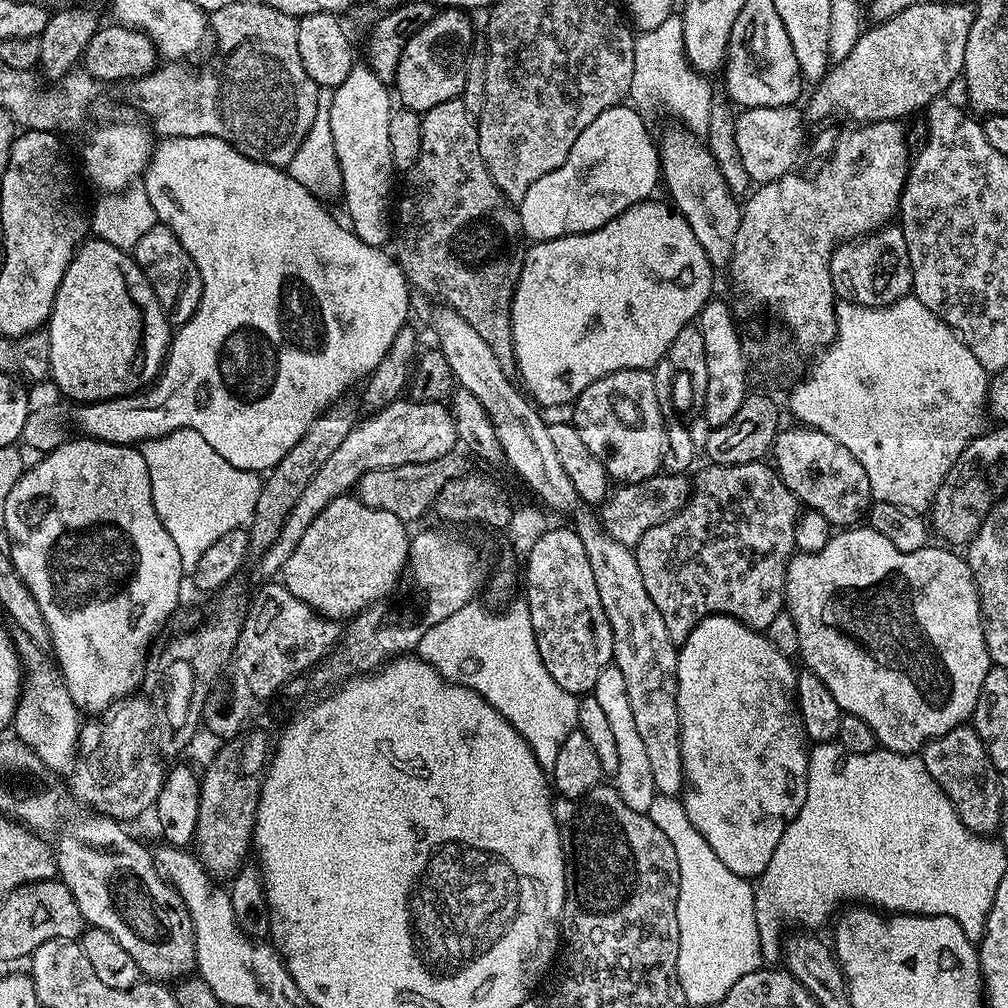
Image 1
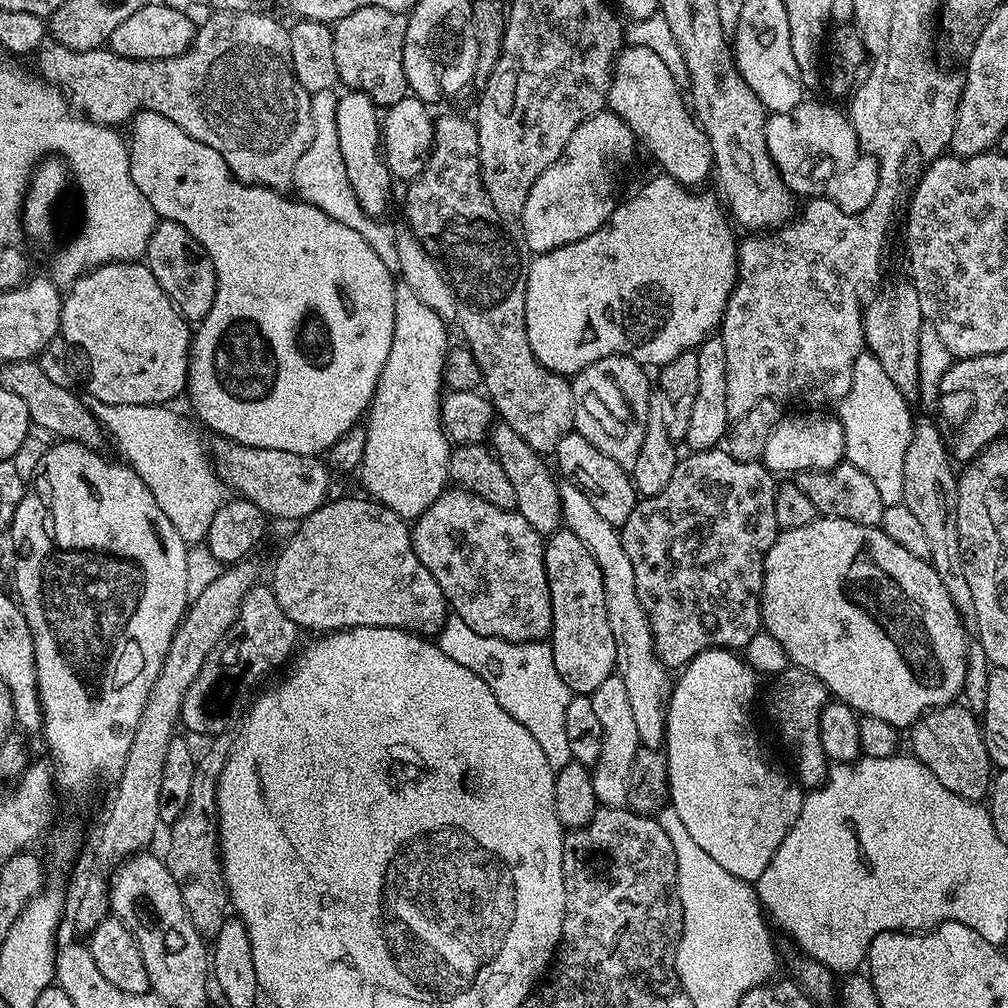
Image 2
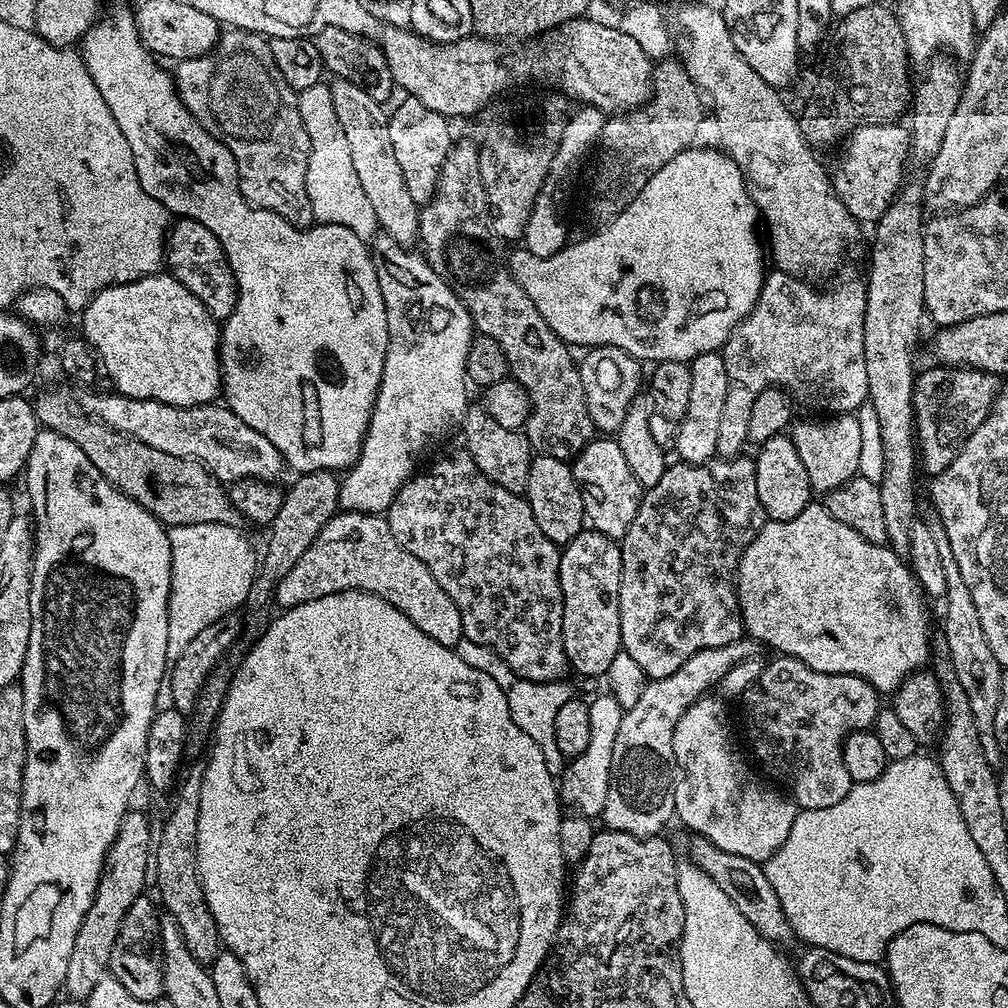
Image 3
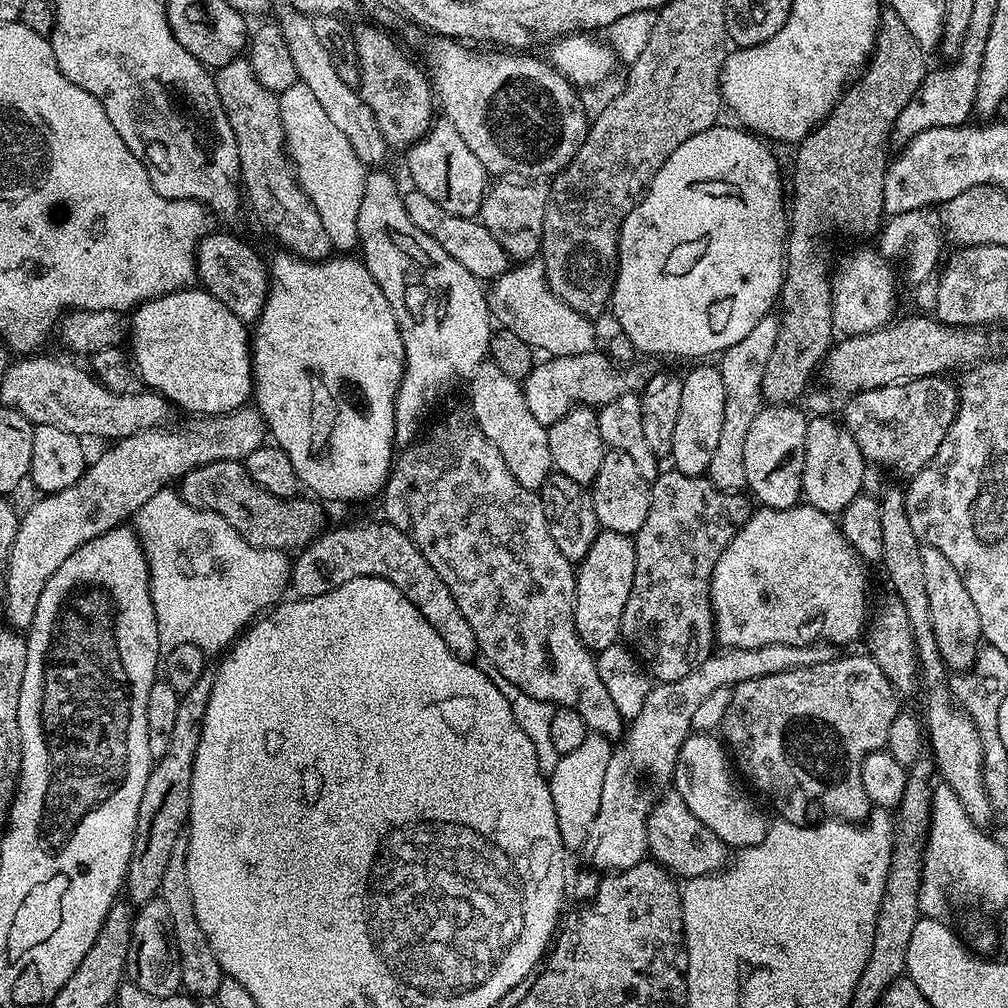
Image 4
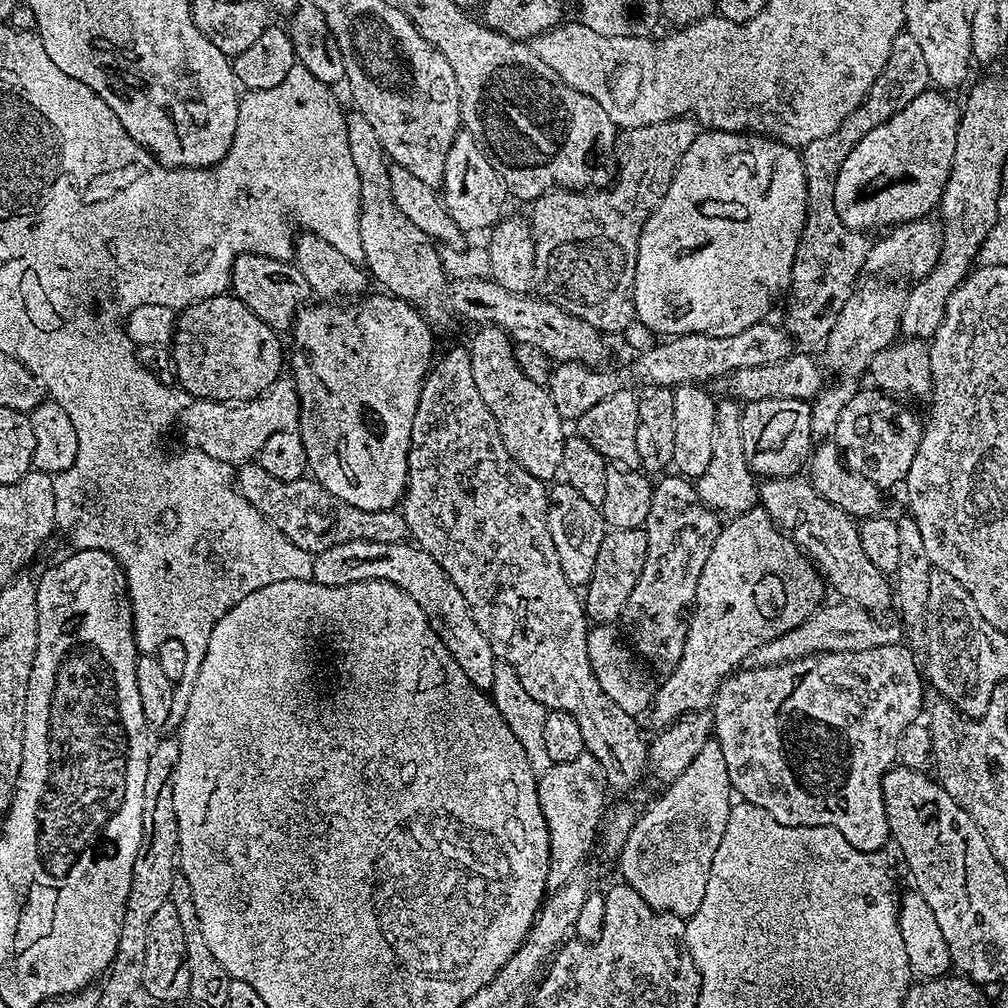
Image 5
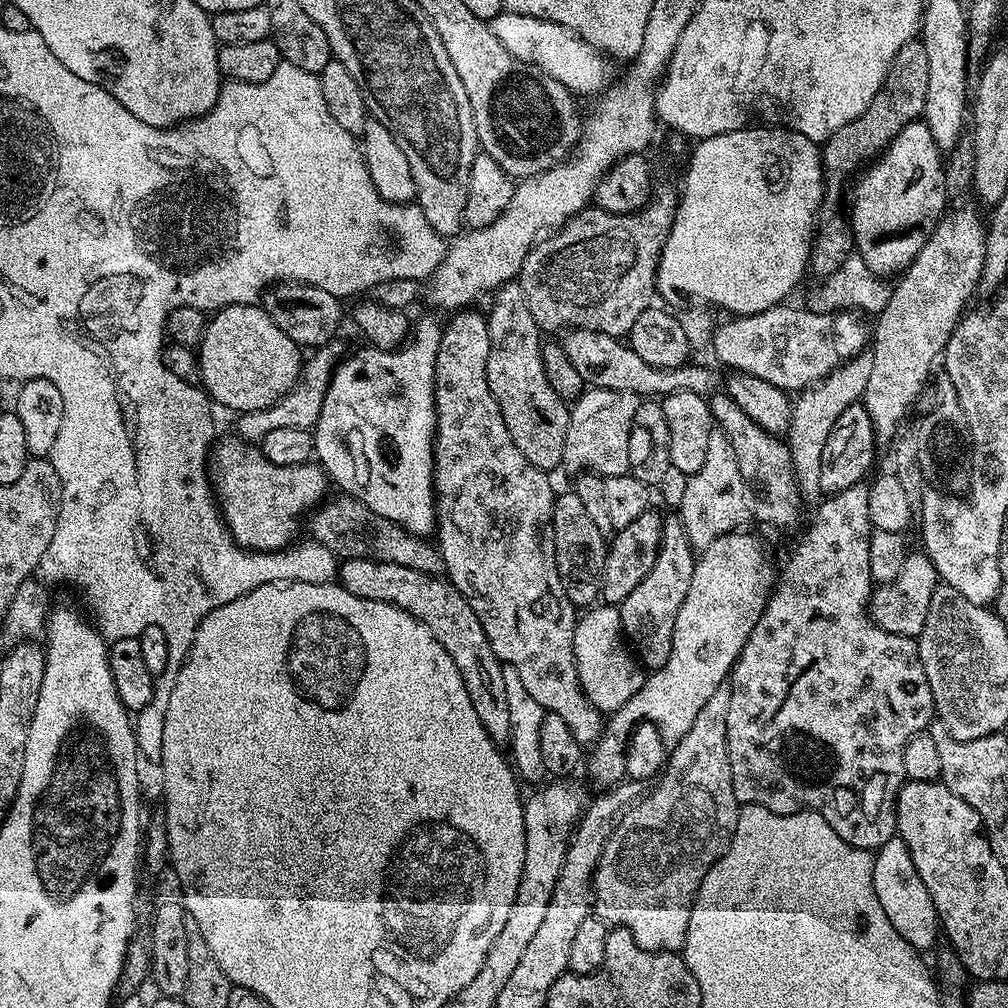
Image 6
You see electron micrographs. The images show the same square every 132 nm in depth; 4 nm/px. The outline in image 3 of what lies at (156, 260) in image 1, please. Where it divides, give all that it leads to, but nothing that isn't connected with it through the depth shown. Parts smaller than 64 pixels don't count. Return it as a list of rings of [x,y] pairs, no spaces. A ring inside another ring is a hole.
[[[177,219],[166,237],[164,258],[171,276],[182,282],[182,286],[186,286],[186,290],[190,290],[190,294],[194,294],[194,298],[198,298],[198,302],[210,310],[216,321],[228,319],[236,305],[236,279],[222,250],[222,242],[218,242],[218,238],[214,238],[214,234],[210,234],[202,222]]]

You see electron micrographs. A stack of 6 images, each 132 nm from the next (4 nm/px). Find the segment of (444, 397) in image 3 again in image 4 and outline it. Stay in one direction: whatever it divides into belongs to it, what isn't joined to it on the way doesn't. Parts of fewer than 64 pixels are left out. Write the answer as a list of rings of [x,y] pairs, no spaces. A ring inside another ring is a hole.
[[[384,170],[369,171],[364,178],[362,206],[358,206],[358,248],[359,251],[364,251],[364,265],[370,270],[374,282],[378,282],[378,290],[386,294],[386,302],[390,302],[390,310],[394,310],[394,318],[402,334],[404,373],[394,406],[394,434],[397,445],[407,446],[421,435],[422,429],[429,423],[428,415],[431,414],[436,399],[443,392],[450,391],[455,384],[460,384],[463,380],[464,383],[471,381],[478,366],[485,363],[494,321],[487,308],[485,285],[472,276],[470,270],[462,266],[462,262],[454,262],[454,258],[450,258],[450,254],[446,254],[446,250],[442,250],[442,246],[438,246],[438,242],[434,242],[430,234],[422,234],[422,230],[418,230],[414,222],[410,222],[404,196],[396,185],[395,178],[388,172],[380,171]]]

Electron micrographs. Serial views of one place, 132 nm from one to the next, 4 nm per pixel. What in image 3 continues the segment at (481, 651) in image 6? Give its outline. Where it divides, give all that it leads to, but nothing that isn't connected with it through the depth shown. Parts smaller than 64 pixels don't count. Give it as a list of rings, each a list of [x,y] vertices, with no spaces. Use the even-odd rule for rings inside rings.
[[[337,511],[330,522],[322,526],[318,538],[310,542],[310,550],[306,550],[306,554],[302,554],[302,558],[298,558],[298,563],[290,569],[290,574],[278,582],[275,603],[281,609],[293,608],[318,598],[326,598],[326,594],[338,594],[346,590],[369,592],[390,602],[390,606],[402,610],[402,614],[406,614],[406,618],[410,618],[410,622],[414,622],[422,634],[430,634],[430,638],[442,646],[454,650],[464,639],[462,614],[458,614],[458,606],[454,606],[454,602],[450,602],[450,594],[438,586],[438,578],[434,578],[434,574],[430,574],[430,570],[426,570],[426,566],[418,562],[410,550],[398,546],[398,538],[390,534],[390,526],[383,515],[367,516],[364,512]]]

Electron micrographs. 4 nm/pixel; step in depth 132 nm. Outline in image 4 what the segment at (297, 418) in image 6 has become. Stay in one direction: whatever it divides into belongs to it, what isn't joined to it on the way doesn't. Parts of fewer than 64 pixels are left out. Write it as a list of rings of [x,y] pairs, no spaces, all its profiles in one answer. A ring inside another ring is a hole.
[[[245,406],[223,416],[197,419],[197,424],[189,428],[170,428],[161,426],[136,433],[124,439],[117,439],[96,461],[85,467],[84,473],[69,488],[61,492],[49,492],[41,495],[37,504],[28,508],[28,513],[19,517],[20,525],[8,552],[8,572],[2,578],[4,584],[4,616],[9,625],[16,630],[27,630],[34,622],[34,610],[38,610],[38,598],[46,590],[46,582],[86,542],[121,527],[127,518],[135,517],[139,508],[147,508],[150,498],[161,491],[173,480],[179,481],[190,470],[203,464],[219,460],[243,461],[254,450],[266,443],[266,425],[264,415],[255,407]]]

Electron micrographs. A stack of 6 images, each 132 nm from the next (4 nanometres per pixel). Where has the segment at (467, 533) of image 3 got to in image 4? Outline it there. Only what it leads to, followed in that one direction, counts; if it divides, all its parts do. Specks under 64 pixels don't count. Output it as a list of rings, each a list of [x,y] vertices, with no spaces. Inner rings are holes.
[[[471,415],[452,416],[449,420],[442,421],[437,428],[431,428],[429,427],[423,435],[407,445],[401,451],[404,452],[401,456],[399,453],[395,457],[392,471],[388,473],[388,481],[385,482],[382,493],[382,501],[384,500],[383,519],[398,530],[402,530],[402,534],[406,534],[410,538],[410,542],[414,542],[414,546],[418,546],[422,558],[426,558],[426,562],[430,562],[430,566],[434,566],[434,570],[438,570],[438,578],[442,578],[442,582],[446,582],[450,594],[454,594],[454,602],[458,602],[458,610],[462,610],[466,622],[470,622],[470,626],[474,626],[476,646],[483,659],[494,662],[494,666],[498,666],[498,670],[502,670],[502,674],[506,678],[510,678],[510,682],[514,682],[514,686],[518,686],[518,690],[530,694],[530,698],[538,698],[545,700],[547,704],[574,710],[578,714],[582,714],[586,726],[591,731],[607,736],[613,742],[619,741],[625,735],[626,721],[618,714],[618,706],[614,706],[614,701],[610,699],[610,693],[606,691],[606,686],[602,686],[602,678],[598,678],[596,656],[585,646],[582,638],[578,638],[578,630],[574,626],[576,568],[573,561],[566,559],[562,550],[558,550],[558,546],[554,546],[554,538],[550,538],[546,510],[540,501],[539,491],[522,486],[522,482],[518,482],[518,478],[514,478],[514,474],[510,474],[510,466],[506,466],[506,462],[502,462],[502,454],[498,454],[498,446],[494,446],[494,442],[490,442],[490,438],[486,438],[486,434],[482,434],[482,430],[476,425],[476,421],[472,419]]]

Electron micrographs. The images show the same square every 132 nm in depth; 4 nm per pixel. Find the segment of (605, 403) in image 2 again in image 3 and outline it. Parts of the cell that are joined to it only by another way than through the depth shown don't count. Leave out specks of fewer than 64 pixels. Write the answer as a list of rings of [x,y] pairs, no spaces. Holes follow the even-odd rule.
[[[618,346],[589,348],[583,355],[584,357],[579,357],[578,367],[592,425],[597,433],[614,434],[622,426],[622,418],[626,418],[626,410],[630,402],[641,391],[641,361],[626,354],[626,350],[618,350]]]

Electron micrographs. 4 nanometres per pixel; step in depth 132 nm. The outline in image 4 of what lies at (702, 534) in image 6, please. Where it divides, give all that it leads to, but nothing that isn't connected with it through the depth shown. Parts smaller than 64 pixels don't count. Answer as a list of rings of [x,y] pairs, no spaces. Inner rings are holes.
[[[775,315],[764,316],[734,346],[719,353],[718,367],[722,374],[722,386],[726,386],[726,410],[722,414],[722,431],[718,438],[718,446],[714,450],[714,458],[710,458],[710,466],[706,473],[714,486],[724,492],[738,492],[747,489],[746,462],[742,459],[742,446],[746,446],[746,434],[750,431],[750,422],[760,413],[762,397],[760,383],[762,374],[766,370],[766,362],[770,362],[770,354],[778,338],[780,321]]]

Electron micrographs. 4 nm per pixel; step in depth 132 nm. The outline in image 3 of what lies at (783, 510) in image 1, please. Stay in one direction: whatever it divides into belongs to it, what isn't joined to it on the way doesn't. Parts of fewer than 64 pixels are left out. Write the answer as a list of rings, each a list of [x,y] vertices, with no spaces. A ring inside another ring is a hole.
[[[741,454],[735,458],[713,458],[707,460],[704,464],[676,464],[668,466],[668,469],[662,474],[662,478],[652,488],[647,489],[640,497],[640,505],[638,506],[638,514],[634,514],[634,522],[630,522],[630,530],[626,530],[624,539],[619,541],[620,553],[622,554],[622,578],[620,579],[620,589],[618,590],[618,614],[620,615],[620,646],[622,651],[630,654],[630,658],[634,658],[634,662],[638,662],[638,666],[642,666],[642,670],[647,674],[649,681],[660,678],[666,678],[667,675],[673,674],[688,658],[697,654],[700,650],[708,650],[710,647],[724,646],[727,643],[741,639],[745,635],[744,623],[742,622],[742,614],[740,613],[740,603],[736,597],[736,571],[738,570],[738,562],[742,558],[742,554],[746,550],[746,546],[750,546],[750,542],[754,542],[754,538],[758,534],[758,530],[762,530],[762,526],[766,522],[764,515],[764,507],[762,502],[758,502],[758,482],[756,481],[756,462],[755,459],[749,458],[747,455]]]

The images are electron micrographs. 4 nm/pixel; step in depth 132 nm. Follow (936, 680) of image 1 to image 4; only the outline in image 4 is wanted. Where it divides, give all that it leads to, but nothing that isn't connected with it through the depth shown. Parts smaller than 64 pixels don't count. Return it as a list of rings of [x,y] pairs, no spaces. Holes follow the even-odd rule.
[[[801,502],[796,505],[795,508],[766,508],[763,506],[757,507],[752,513],[752,517],[744,523],[742,530],[738,530],[738,534],[734,534],[734,538],[730,542],[730,546],[726,546],[726,550],[722,550],[722,558],[718,558],[718,566],[714,566],[714,574],[712,575],[712,581],[710,582],[710,602],[712,603],[712,621],[716,624],[716,638],[715,643],[719,645],[721,649],[728,648],[752,648],[752,647],[764,647],[770,646],[771,643],[786,643],[786,644],[819,644],[821,642],[827,642],[833,646],[840,646],[840,644],[848,644],[851,640],[856,640],[865,635],[866,625],[870,620],[870,612],[868,616],[868,572],[866,569],[865,561],[861,560],[856,555],[856,551],[853,550],[846,542],[846,538],[840,532],[839,523],[829,513],[818,510],[814,506],[810,506],[807,502]]]

